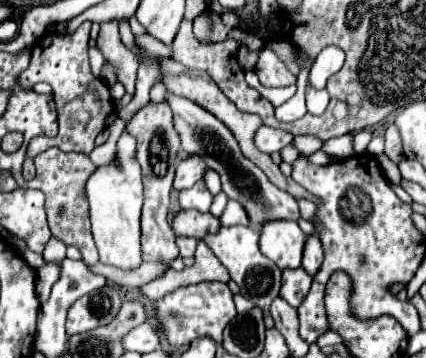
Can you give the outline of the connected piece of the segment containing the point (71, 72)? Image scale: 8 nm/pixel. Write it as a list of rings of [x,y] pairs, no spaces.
[[[90,22],[80,24],[72,34],[44,34],[40,38],[40,42],[36,42],[36,46],[32,46],[32,60],[30,66],[22,72],[20,76],[20,86],[32,88],[36,82],[48,82],[52,86],[52,96],[56,102],[56,112],[58,112],[58,122],[60,122],[60,130],[56,134],[56,138],[48,138],[48,136],[37,136],[31,139],[26,148],[26,162],[22,168],[24,180],[32,180],[36,175],[36,169],[33,163],[34,156],[38,156],[40,152],[50,148],[50,142],[54,142],[54,146],[62,148],[64,152],[78,152],[90,154],[95,148],[95,139],[104,130],[104,124],[108,120],[108,116],[114,113],[114,102],[110,98],[108,86],[102,82],[102,78],[92,76],[90,72],[90,64],[88,64],[88,46],[90,40]]]

